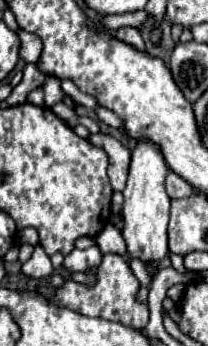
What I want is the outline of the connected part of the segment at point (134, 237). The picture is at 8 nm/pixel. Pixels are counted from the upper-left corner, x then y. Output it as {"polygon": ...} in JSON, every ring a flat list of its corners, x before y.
{"polygon":[[139,140,137,148,131,152,131,168,127,188,123,190,123,238,127,244,129,258,141,260,145,266,159,262,169,256,167,246,167,222,169,222,169,196,165,192,167,164,159,148,149,140]]}

